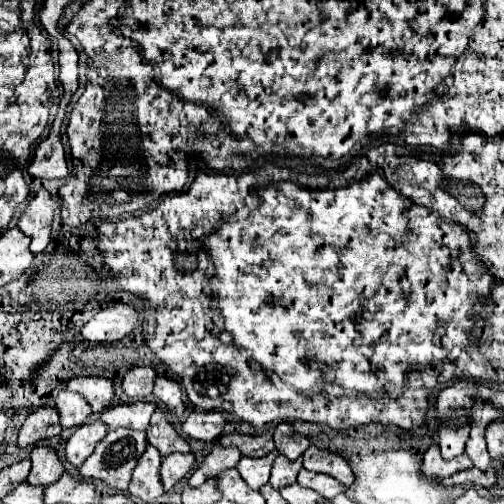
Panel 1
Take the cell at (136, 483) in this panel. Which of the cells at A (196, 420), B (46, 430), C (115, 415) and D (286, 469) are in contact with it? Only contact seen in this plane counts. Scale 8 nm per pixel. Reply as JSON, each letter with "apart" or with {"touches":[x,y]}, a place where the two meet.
{"A":"apart","B":"apart","C":"apart","D":"apart"}

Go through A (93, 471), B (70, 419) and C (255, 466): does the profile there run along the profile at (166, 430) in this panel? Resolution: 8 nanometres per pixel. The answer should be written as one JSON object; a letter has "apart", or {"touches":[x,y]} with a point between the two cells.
{"A":{"touches":[145,438]},"B":"apart","C":"apart"}

